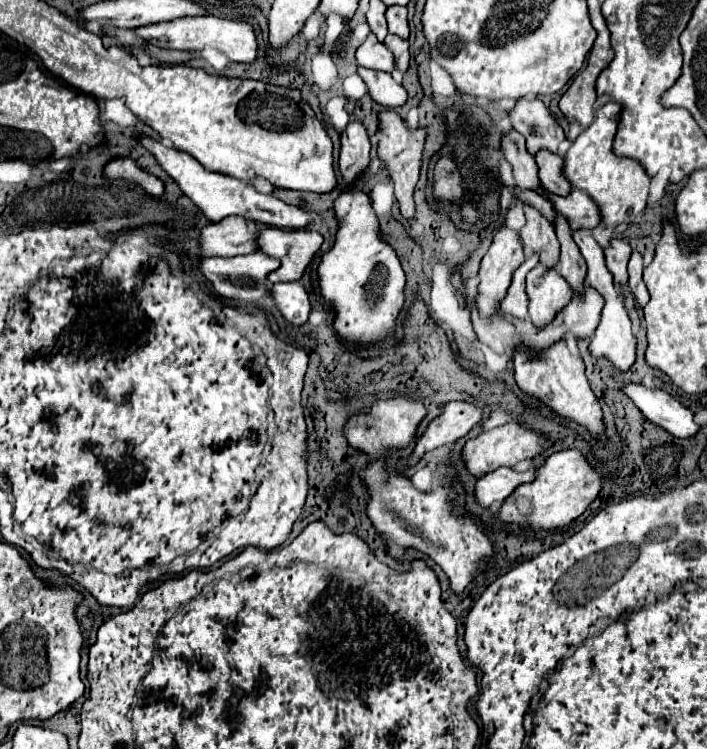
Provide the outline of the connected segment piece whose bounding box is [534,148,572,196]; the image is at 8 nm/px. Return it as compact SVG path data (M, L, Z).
M546 148L536 152L536 164L538 164L538 180L540 184L560 196L566 196L572 188L570 184L566 184L566 180L562 180L562 158Z

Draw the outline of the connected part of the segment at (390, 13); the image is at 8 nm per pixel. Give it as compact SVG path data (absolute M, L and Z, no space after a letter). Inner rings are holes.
M390 6L386 10L386 20L388 20L388 32L400 36L402 40L408 40L408 20L406 20L406 8L404 6Z

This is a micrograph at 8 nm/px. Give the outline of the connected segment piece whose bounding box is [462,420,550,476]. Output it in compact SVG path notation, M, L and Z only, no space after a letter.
M508 422L504 426L498 426L498 428L492 428L492 430L486 430L482 432L478 438L474 440L468 440L462 448L462 460L468 468L468 472L472 476L484 476L496 468L502 468L502 466L514 466L518 464L520 460L530 460L534 458L536 454L540 454L542 450L546 450L550 446L550 440L540 436L538 432L534 430L528 430L524 426L520 426L518 422Z

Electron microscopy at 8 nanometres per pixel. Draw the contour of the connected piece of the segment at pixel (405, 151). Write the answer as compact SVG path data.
M384 110L378 114L378 144L376 144L376 156L382 160L384 168L390 174L390 180L394 184L394 196L400 204L400 212L404 218L412 218L414 216L414 200L412 200L412 192L414 186L418 182L418 174L420 174L420 158L422 158L422 150L424 150L424 138L426 138L426 130L418 128L416 132L410 132L404 124L404 120L390 112Z

